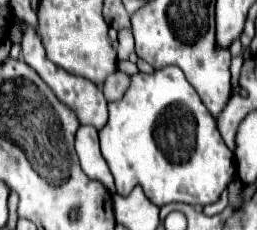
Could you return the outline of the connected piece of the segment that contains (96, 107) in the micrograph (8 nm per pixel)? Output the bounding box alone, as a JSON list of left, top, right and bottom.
[17,20,107,130]

